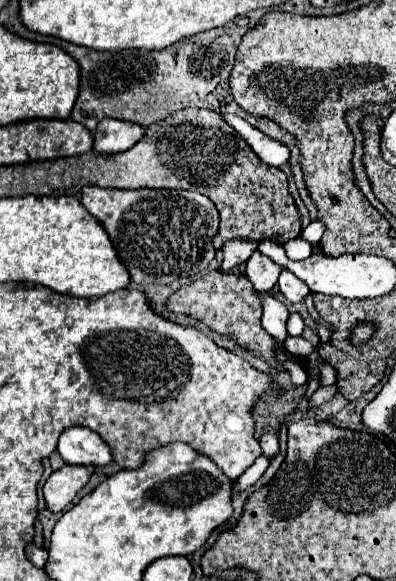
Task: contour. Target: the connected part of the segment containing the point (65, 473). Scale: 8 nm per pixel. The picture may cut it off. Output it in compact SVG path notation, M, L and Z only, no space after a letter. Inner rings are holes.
M63 466L61 470L53 472L45 486L43 486L43 496L49 512L63 512L77 492L89 482L91 474L95 468L89 466Z

